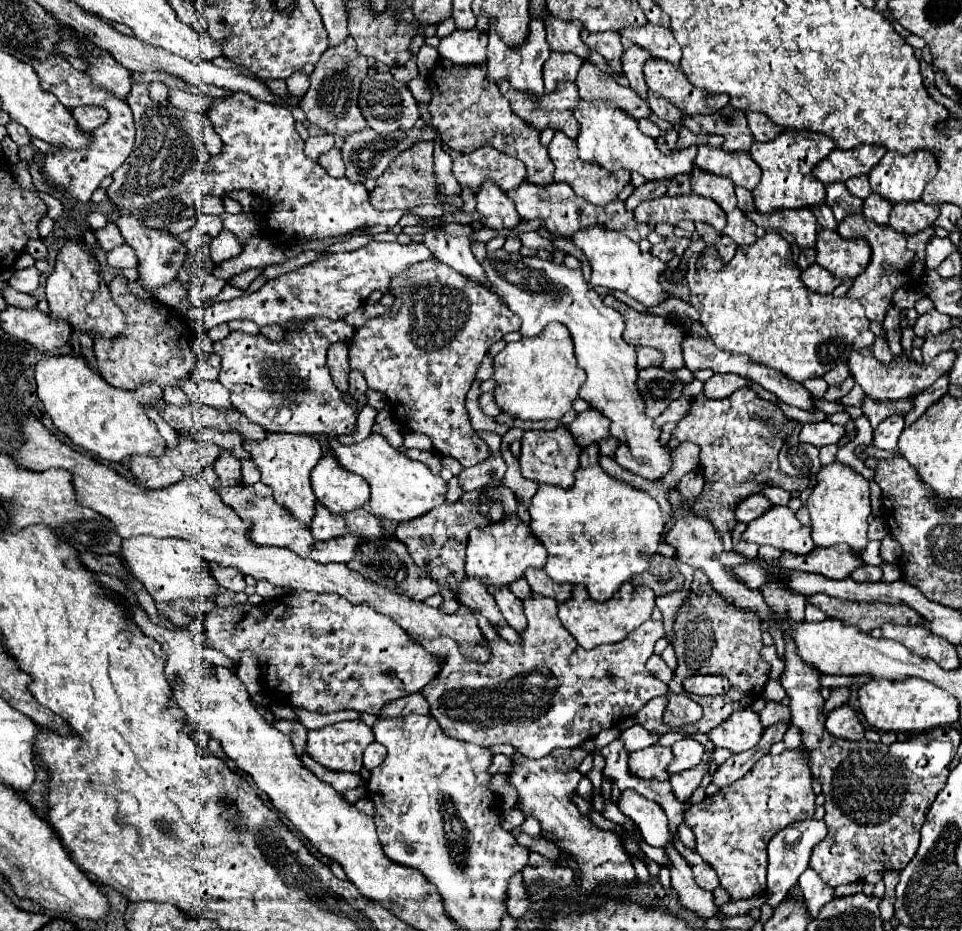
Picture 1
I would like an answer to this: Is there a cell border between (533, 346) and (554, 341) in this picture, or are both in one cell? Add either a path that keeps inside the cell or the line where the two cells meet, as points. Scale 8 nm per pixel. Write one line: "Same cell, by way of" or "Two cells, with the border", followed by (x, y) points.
Same cell, by way of (544, 343)

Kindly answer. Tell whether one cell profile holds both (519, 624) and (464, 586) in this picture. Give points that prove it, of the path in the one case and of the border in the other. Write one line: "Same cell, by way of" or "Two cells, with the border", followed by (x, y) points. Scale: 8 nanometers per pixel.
Two cells, with the border (489, 587), (488, 590), (491, 592), (491, 595), (495, 598), (495, 603), (499, 606), (499, 611), (503, 614), (504, 619)

